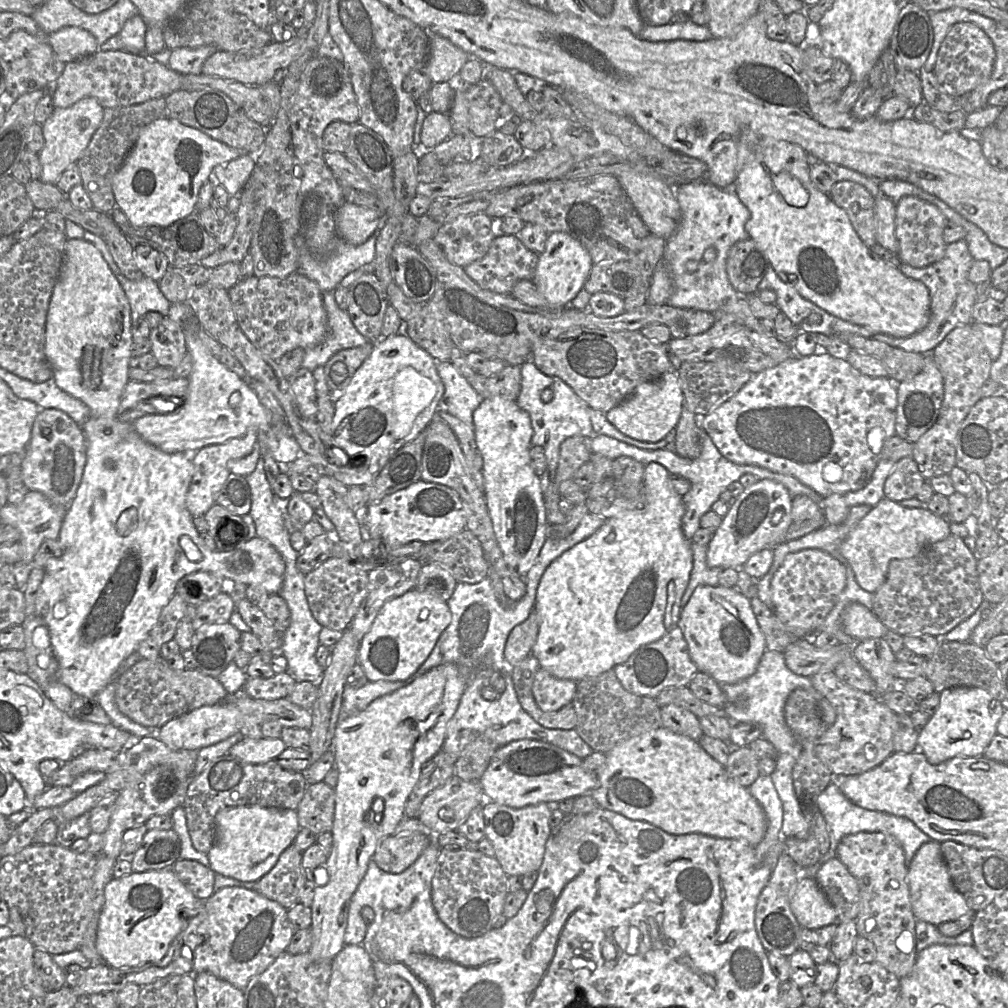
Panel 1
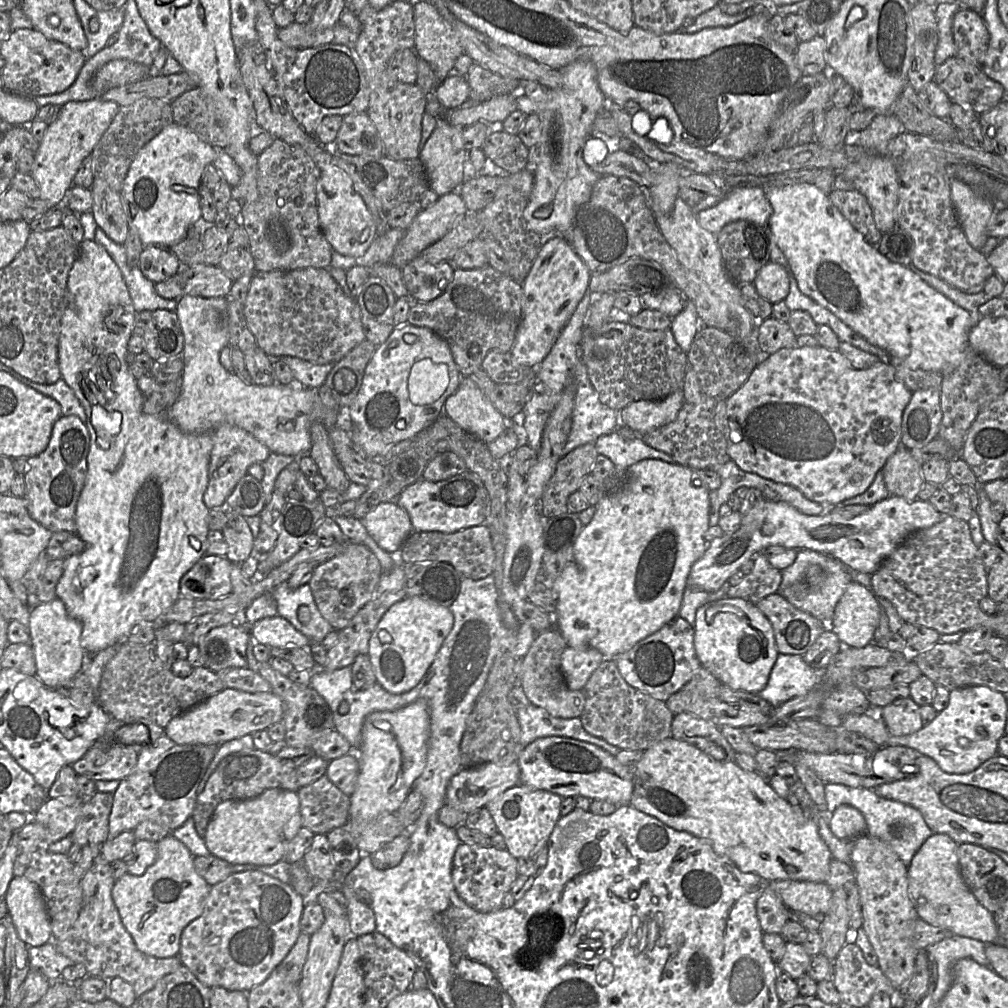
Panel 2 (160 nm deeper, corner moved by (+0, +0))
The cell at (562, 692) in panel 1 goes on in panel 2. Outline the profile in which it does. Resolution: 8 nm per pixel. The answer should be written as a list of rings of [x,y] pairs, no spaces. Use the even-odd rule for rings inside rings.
[[[566,647],[561,656],[561,670],[571,690],[583,690],[591,674],[604,661],[595,648]]]

